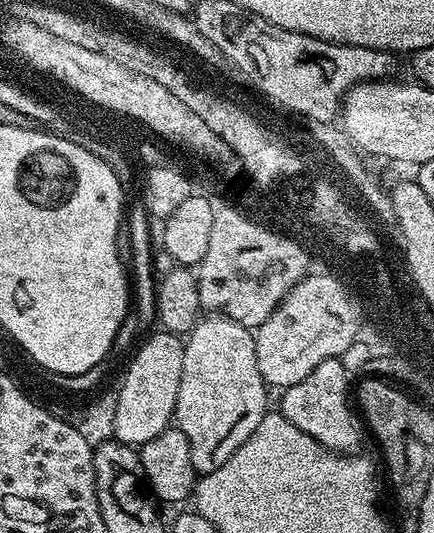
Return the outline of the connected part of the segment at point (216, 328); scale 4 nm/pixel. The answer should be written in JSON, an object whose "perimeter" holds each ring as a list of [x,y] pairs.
{"perimeter":[[[208,313],[201,318],[200,322],[188,332],[184,339],[184,356],[182,357],[182,385],[178,389],[178,401],[176,402],[176,414],[174,416],[175,426],[180,428],[182,433],[186,433],[186,437],[190,441],[190,461],[194,465],[194,469],[200,475],[209,475],[214,473],[214,469],[218,469],[218,465],[226,465],[226,461],[230,461],[232,454],[238,450],[246,441],[246,437],[250,437],[250,433],[254,433],[254,429],[258,429],[258,425],[269,414],[268,394],[270,388],[265,383],[262,373],[258,373],[258,357],[254,353],[254,345],[256,344],[256,336],[243,323],[234,321],[229,315],[221,315],[219,313]]]}

